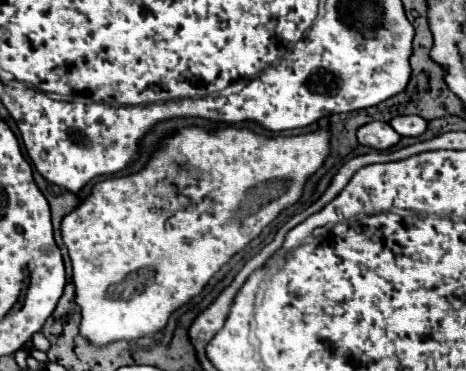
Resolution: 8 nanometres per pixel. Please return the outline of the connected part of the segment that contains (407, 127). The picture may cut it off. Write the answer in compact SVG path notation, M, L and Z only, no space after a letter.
M398 115L390 121L392 129L398 133L398 135L406 135L406 137L418 137L426 131L426 121L418 115Z

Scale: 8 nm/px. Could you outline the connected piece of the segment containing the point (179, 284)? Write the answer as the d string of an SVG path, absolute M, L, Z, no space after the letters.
M190 127L190 129L182 129L174 137L166 139L164 145L154 153L154 157L150 159L150 163L144 171L140 171L136 175L112 177L112 179L96 183L90 197L80 207L76 207L70 215L66 215L62 221L62 239L64 239L64 245L68 247L72 267L74 267L76 303L82 309L80 333L94 345L108 345L108 343L120 341L120 339L126 339L126 341L140 339L140 337L154 335L160 329L164 329L172 311L176 311L180 305L188 303L194 295L198 295L202 291L202 287L208 283L208 279L236 251L244 249L262 231L262 227L266 227L282 209L286 209L288 205L292 205L300 199L306 179L312 173L316 173L316 169L320 169L328 157L328 147L330 147L328 143L330 143L330 135L326 129L320 129L320 131L308 133L308 135L298 135L298 137L264 137L264 135L252 133L248 129L236 129L236 127L224 127L214 133L208 133L198 127Z

